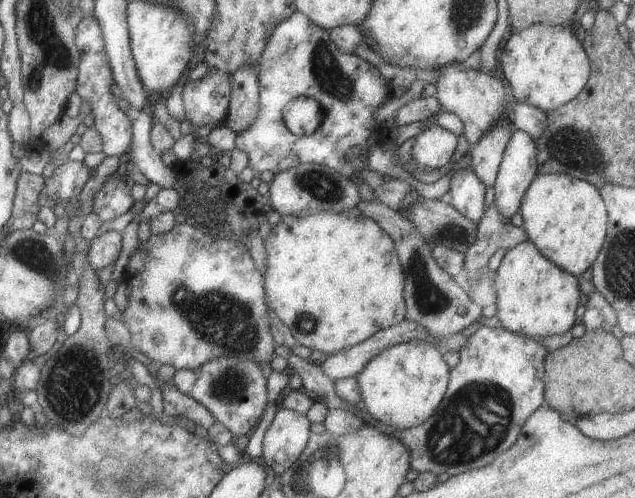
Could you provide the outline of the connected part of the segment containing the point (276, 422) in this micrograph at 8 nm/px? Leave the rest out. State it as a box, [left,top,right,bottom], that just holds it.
[262,408,311,474]

